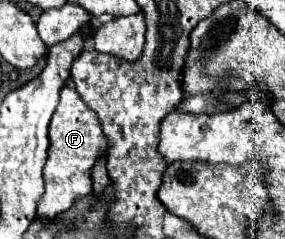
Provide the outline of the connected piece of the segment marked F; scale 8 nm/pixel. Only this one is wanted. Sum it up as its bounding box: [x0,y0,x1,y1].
[38,86,108,218]

